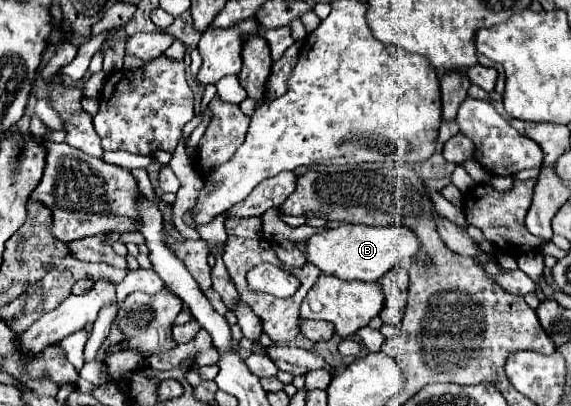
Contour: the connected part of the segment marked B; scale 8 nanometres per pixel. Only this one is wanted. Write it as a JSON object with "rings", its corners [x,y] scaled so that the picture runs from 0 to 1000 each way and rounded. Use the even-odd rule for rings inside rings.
{"rings":[[[606,549],[588,564],[546,579],[539,589],[539,628],[536,638],[550,648],[564,672],[588,677],[606,692],[662,692],[669,687],[694,648],[722,643],[736,623],[736,594],[729,574],[715,559],[676,554],[676,559],[648,559]]]}

